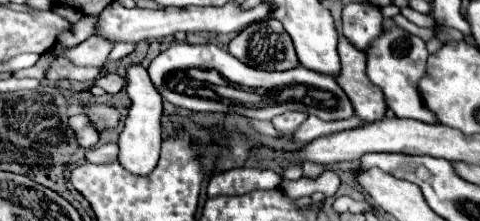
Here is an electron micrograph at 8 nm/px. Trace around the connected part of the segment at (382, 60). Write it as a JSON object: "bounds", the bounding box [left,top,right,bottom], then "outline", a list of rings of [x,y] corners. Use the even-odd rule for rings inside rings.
{"bounds":[364,20,436,124],"outline":[[[386,20],[382,34],[364,50],[364,54],[366,54],[366,76],[370,78],[374,86],[378,86],[384,92],[386,106],[398,118],[422,120],[426,124],[436,122],[434,114],[424,110],[424,102],[418,92],[418,78],[422,78],[424,68],[426,68],[426,58],[428,58],[428,50],[422,38],[408,34],[396,22]]]}

